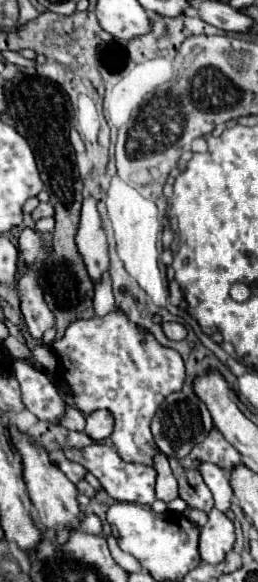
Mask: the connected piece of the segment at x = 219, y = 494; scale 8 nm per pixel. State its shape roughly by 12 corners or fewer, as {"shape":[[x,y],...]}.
{"shape":[[213,464],[201,466],[215,508],[227,512],[233,498],[229,474]]}

